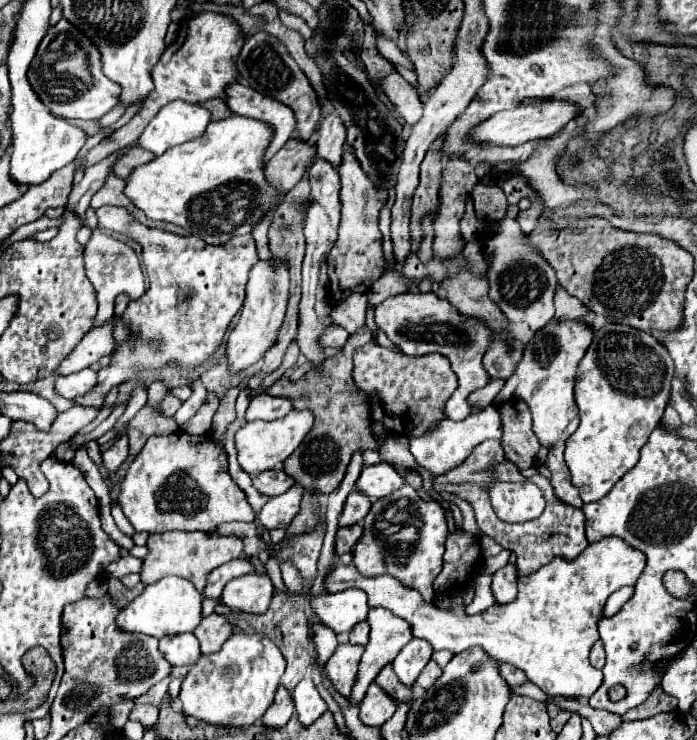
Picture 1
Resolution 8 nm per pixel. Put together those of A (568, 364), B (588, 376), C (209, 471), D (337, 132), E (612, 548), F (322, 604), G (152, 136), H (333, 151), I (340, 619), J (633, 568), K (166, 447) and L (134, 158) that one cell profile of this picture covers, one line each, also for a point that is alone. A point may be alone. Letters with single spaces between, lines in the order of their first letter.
A
B
C K
D H
E J
F I
G
L

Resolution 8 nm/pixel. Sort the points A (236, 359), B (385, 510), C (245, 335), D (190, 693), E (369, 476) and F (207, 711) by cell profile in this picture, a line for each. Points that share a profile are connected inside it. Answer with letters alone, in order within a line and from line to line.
A C
B
D F
E

